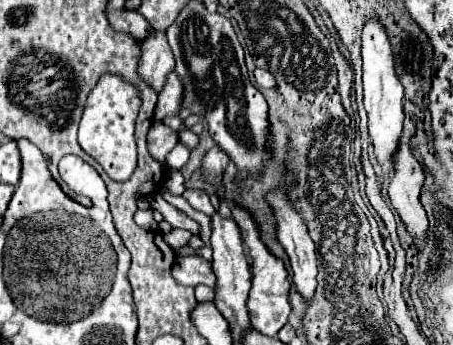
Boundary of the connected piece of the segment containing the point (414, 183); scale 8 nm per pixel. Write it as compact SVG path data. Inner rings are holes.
M400 145L398 157L394 161L394 177L388 187L388 195L392 207L400 215L402 223L406 225L406 231L414 237L414 243L418 247L426 245L428 233L428 217L418 199L422 183L424 183L422 165L414 159L408 145Z

